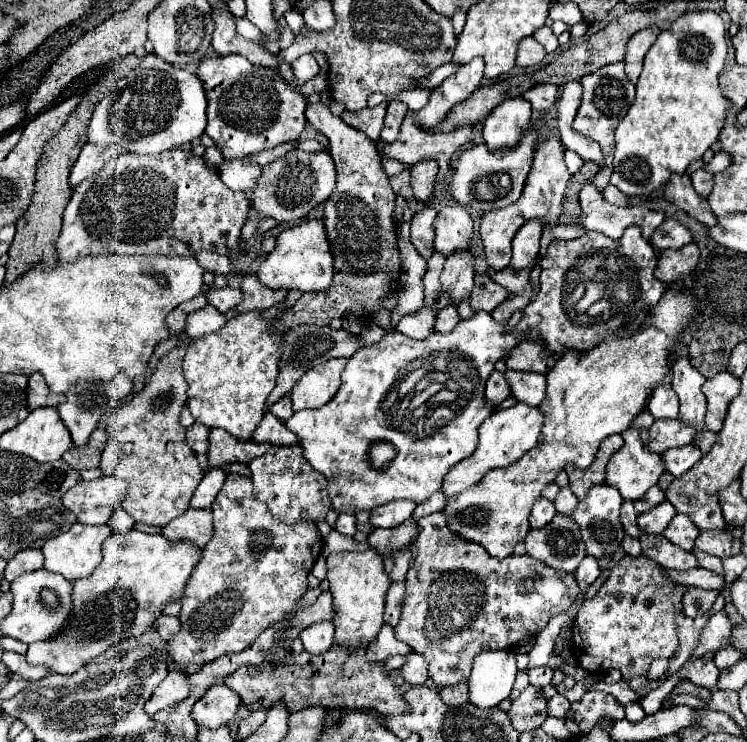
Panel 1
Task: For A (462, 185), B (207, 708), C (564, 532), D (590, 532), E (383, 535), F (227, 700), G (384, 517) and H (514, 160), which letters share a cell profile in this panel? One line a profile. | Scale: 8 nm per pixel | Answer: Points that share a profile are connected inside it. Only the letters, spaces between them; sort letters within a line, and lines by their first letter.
A H
B F
C
D
E
G

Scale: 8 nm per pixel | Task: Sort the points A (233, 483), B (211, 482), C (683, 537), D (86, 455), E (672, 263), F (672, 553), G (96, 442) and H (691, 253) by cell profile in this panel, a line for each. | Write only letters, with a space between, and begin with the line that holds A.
A
B
C
D G
E H
F

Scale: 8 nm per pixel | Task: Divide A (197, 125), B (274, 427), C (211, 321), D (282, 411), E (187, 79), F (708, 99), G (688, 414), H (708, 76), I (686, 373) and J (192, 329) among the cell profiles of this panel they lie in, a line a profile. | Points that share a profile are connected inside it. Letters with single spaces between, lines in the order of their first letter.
A E
B
C J
D
F H
G I

